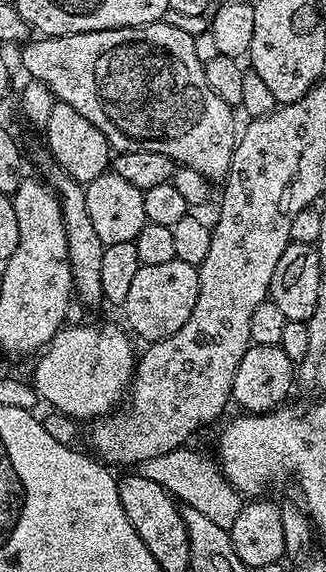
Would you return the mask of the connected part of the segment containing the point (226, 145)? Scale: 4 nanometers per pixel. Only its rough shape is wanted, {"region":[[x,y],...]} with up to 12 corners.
{"region":[[146,27],[27,42],[21,67],[104,133],[209,181],[235,112],[194,36]]}

